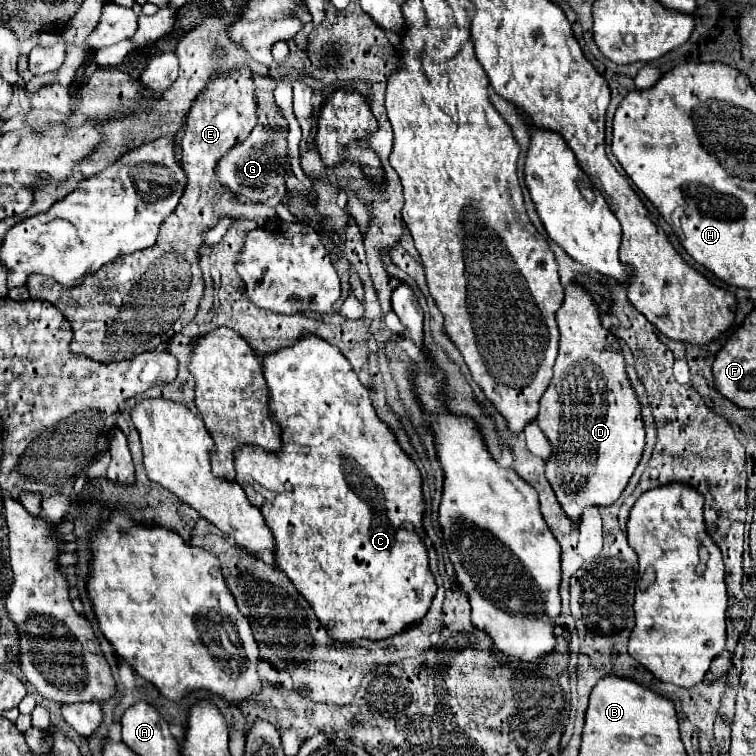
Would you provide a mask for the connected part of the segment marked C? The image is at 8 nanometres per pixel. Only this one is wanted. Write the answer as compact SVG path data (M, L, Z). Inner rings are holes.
M304 336L298 344L292 348L278 350L276 354L264 356L264 378L270 388L270 414L274 420L282 426L282 448L278 452L266 452L262 448L254 446L244 446L236 450L236 480L240 482L242 490L246 492L248 500L258 506L258 510L264 516L266 526L272 530L276 538L276 568L282 570L296 590L306 598L306 602L312 606L316 612L320 624L326 628L328 636L338 642L354 642L354 640L384 640L400 634L402 630L410 628L412 624L420 622L428 608L430 602L436 594L436 582L428 566L428 552L424 546L424 496L422 496L422 476L416 468L416 464L406 456L406 452L400 448L396 434L378 418L370 396L368 388L360 384L356 372L352 370L350 362L342 356L342 352L324 342L318 336Z

